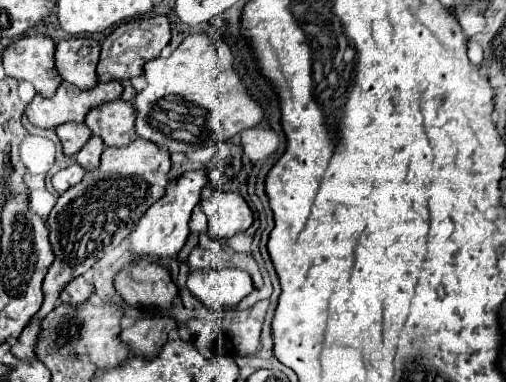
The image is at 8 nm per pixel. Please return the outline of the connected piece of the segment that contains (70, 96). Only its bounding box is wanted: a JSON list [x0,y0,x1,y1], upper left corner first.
[27,81,123,129]

